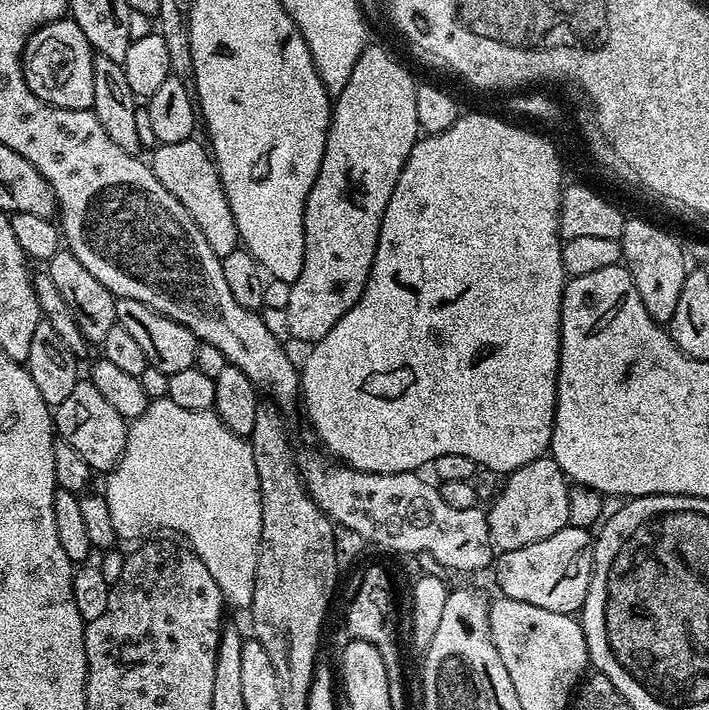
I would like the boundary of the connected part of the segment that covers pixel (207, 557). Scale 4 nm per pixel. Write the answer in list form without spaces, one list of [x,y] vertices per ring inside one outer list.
[[[167,398],[153,400],[138,419],[129,423],[126,450],[120,461],[117,462],[116,467],[107,473],[105,480],[108,481],[105,482],[104,488],[102,487],[102,494],[106,498],[106,506],[110,506],[110,522],[114,522],[114,530],[121,541],[136,539],[139,541],[149,535],[148,528],[169,528],[172,532],[181,532],[185,536],[183,539],[187,541],[196,556],[202,558],[206,570],[210,570],[214,582],[218,582],[218,590],[224,596],[225,605],[229,609],[251,609],[254,602],[254,578],[258,570],[260,539],[262,538],[262,498],[260,497],[260,483],[258,482],[258,466],[254,466],[252,446],[245,437],[230,431],[220,421],[220,417],[216,415],[215,411],[186,410],[183,406],[178,406],[178,402]]]

